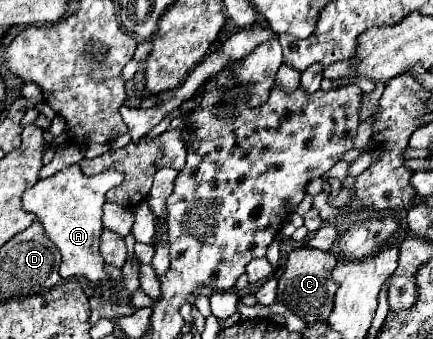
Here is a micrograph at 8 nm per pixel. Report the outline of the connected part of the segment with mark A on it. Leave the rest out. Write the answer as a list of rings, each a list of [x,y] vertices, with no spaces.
[[[73,164],[55,172],[45,180],[39,180],[33,188],[29,188],[23,194],[23,208],[37,216],[37,220],[45,226],[45,234],[55,242],[55,246],[63,256],[59,274],[65,280],[75,276],[83,276],[91,282],[109,278],[105,272],[105,260],[101,260],[99,254],[99,242],[103,234],[101,216],[103,216],[105,194],[111,188],[119,186],[123,178],[125,174],[117,170],[101,172],[97,176],[85,176],[79,164]]]

